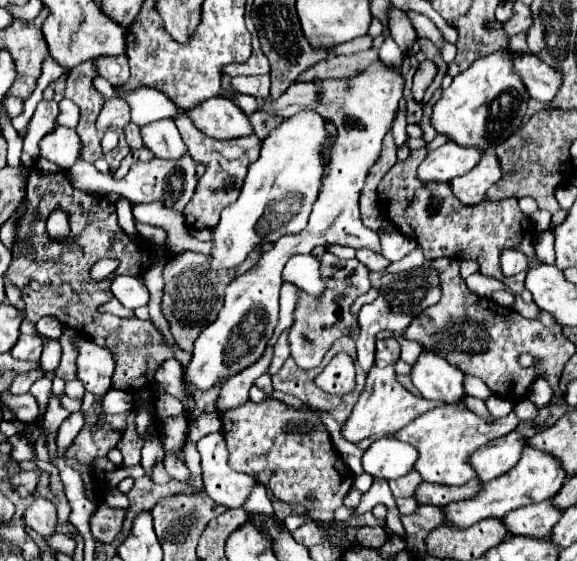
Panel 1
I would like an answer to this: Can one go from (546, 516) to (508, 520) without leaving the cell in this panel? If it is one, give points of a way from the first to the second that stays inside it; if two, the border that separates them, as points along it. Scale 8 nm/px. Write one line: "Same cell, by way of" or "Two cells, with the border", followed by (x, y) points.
Same cell, by way of (542, 512)

